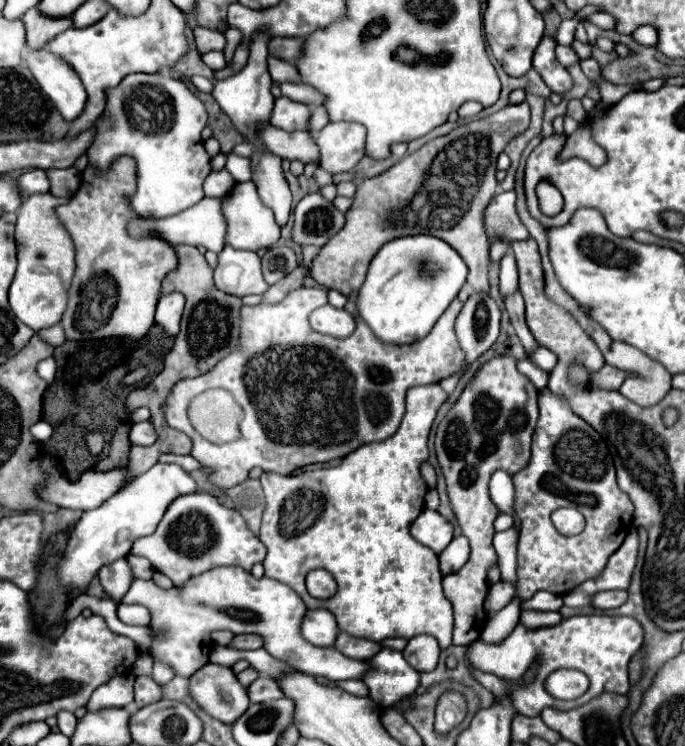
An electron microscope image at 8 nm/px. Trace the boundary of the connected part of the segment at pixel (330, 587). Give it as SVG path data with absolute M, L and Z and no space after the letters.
M313 570L307 574L307 590L315 598L329 598L335 595L335 580L325 570Z

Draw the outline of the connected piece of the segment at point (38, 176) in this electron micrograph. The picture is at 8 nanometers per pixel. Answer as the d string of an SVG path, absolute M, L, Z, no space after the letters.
M29 170L19 174L15 186L23 198L37 192L49 192L49 180L45 176L45 170Z

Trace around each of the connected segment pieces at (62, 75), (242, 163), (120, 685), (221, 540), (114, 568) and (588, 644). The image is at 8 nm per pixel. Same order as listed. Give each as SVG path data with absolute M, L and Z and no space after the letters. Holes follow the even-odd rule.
M45 48L29 50L25 54L25 60L41 90L61 112L61 118L73 124L83 114L87 102L85 88L81 86L77 74L69 68L69 64L59 62L59 58Z
M235 154L227 156L225 170L235 178L235 182L245 182L251 178L251 168L249 168L249 158L241 158Z
M113 676L107 684L99 686L87 704L89 712L101 710L101 708L121 708L129 706L133 702L133 680L135 676Z
M193 492L173 500L157 530L151 536L139 538L131 552L145 556L153 568L171 578L175 586L215 566L241 566L251 570L253 564L265 560L265 546L253 536L241 514L221 506L215 496L203 492Z
M125 558L109 564L107 568L101 568L99 572L99 580L101 580L101 586L105 588L105 594L113 600L113 602L121 602L121 598L127 594L129 590L129 584L133 580L133 574L131 574L131 568L127 564Z
M595 614L573 616L573 618L565 618L557 626L539 628L539 630L529 630L523 624L517 624L517 628L505 638L501 646L483 646L481 642L475 642L475 646L471 646L471 664L483 672L491 672L501 680L509 682L511 684L509 696L517 714L534 717L546 707L557 710L579 708L605 692L625 694L629 690L629 660L631 654L635 654L641 648L641 642L643 642L643 628L631 616L595 616ZM533 656L537 656L539 662L537 674L529 684L521 684L525 672L533 666ZM557 668L581 670L591 682L589 690L581 698L571 702L561 702L551 698L545 692L544 682Z

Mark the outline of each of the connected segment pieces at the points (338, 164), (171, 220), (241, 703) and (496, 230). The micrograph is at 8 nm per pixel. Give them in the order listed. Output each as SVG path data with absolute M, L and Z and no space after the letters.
M329 122L317 134L321 152L321 168L331 174L351 170L361 158L365 148L365 126L351 122Z
M203 198L199 204L195 204L193 208L169 216L169 218L133 218L129 220L129 234L131 236L157 236L161 240L167 240L169 244L189 244L189 246L203 246L205 250L213 250L213 252L221 252L223 248L223 238L225 238L225 218L221 214L221 198Z
M205 664L189 678L189 694L199 708L229 726L249 708L247 690L237 682L231 668L217 664Z
M515 192L497 194L485 208L485 232L489 240L501 240L513 244L515 240L529 238L527 228L521 224L515 212Z

